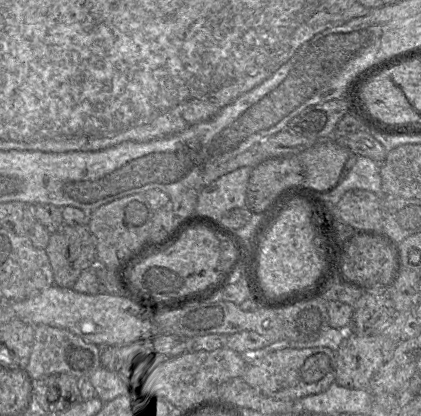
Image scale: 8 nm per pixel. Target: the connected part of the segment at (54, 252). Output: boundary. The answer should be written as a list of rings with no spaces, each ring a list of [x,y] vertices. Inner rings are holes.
[[[62,226],[51,234],[45,251],[49,256],[55,285],[61,288],[72,288],[81,273],[97,261],[95,237],[88,226]]]

